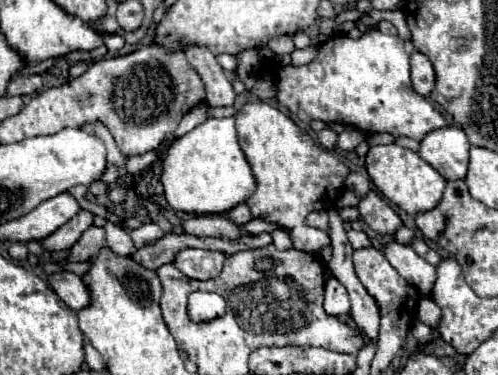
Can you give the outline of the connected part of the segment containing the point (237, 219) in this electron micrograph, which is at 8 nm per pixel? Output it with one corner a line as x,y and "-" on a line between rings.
238,204
230,212
226,212
226,218
228,220
234,220
234,224
242,226
242,224
246,224
252,218
252,214
250,214
250,210
248,210
246,204

